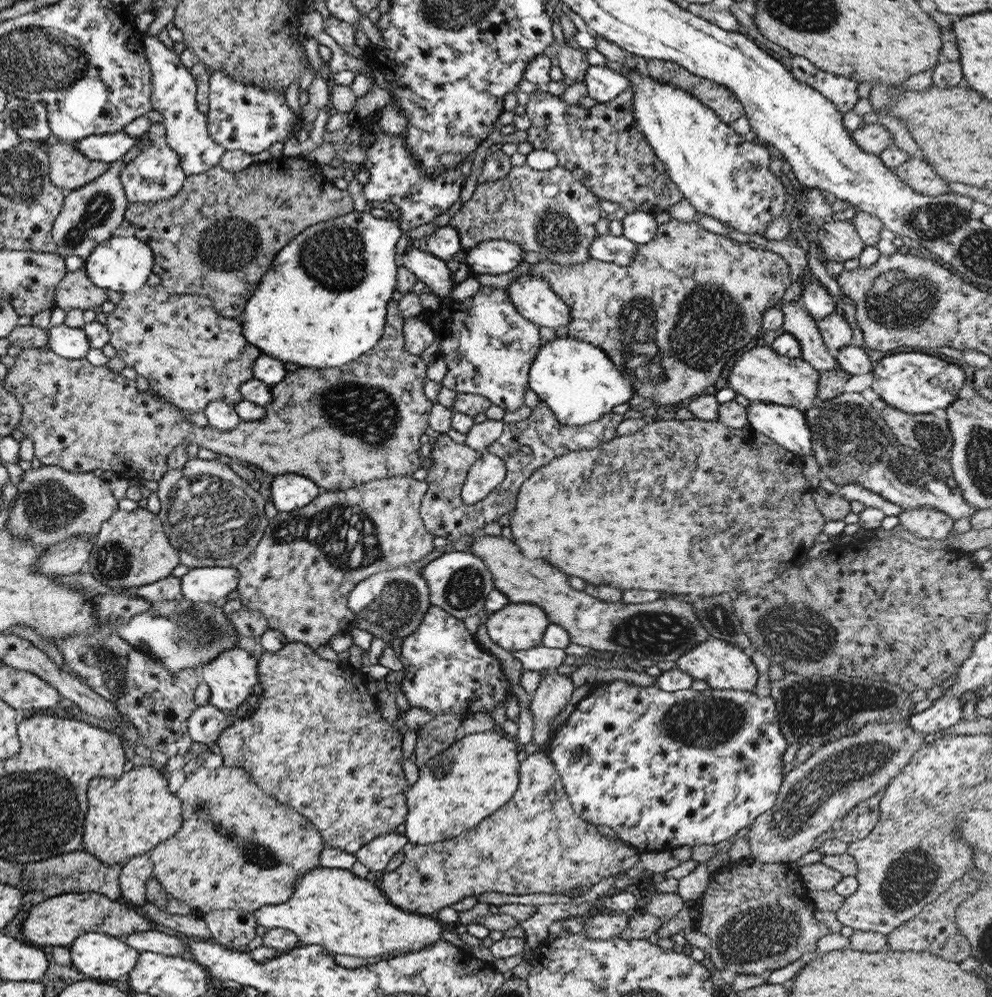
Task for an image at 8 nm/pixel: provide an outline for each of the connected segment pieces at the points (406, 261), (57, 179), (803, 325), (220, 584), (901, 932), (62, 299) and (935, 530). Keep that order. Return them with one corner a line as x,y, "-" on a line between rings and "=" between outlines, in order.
419,244
407,246
403,255
397,259
397,264
407,268
416,280
425,284
426,290
431,290
440,298
448,296
456,286
446,262
429,254
=
58,141
47,147
48,179
67,194
107,172
109,163
89,161
75,149
73,141
=
797,302
778,304
782,312
782,328
799,342
800,357
815,370
841,369
827,350
812,316
=
236,567
190,568
179,577
180,594
189,602
215,602
236,589
238,578
=
953,882
951,888
941,893
935,900
923,907
913,918
906,920
902,925
893,929
886,935
886,944
891,951
927,951
935,956
941,956
943,960
961,962
971,954
969,943
956,927
956,906
969,896
969,884
957,884
=
84,266
75,272
67,271
54,290
54,306
65,312
74,309
91,310
103,304
105,300
104,289
89,282
=
933,507
902,509
898,514
902,529
917,538
943,539
949,534
953,521
948,514

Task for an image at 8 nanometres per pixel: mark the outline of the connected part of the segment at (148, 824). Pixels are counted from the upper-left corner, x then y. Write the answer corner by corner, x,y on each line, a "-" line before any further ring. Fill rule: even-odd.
136,761
129,771
115,780
95,777
87,788
87,804
89,808
84,816
84,831
82,834
83,850
92,854
97,860
105,864
117,864
120,861
136,857
141,852
147,852
167,837
173,836
180,827
182,818
180,800
167,789
166,773
159,773
157,769

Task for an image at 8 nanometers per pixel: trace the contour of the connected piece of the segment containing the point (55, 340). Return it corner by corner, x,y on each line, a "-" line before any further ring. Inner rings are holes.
61,323
59,326
49,326
47,331
46,345
59,356
68,359
84,358
89,350
82,328
69,328

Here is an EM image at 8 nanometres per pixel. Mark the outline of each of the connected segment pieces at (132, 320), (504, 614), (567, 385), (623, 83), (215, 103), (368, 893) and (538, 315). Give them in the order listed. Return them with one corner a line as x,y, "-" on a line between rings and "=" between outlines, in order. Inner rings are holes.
144,284
133,293
122,293
121,298
114,303
114,305
113,311
106,314
105,326
110,336
108,344
115,349
116,356
123,360
126,367
133,368
139,376
143,376
143,378
147,380
148,388
152,394
160,396
167,403
189,414
203,412
209,402
223,402
223,404
227,404
227,406
233,406
237,402
240,402
242,396
238,391
239,385
242,382
253,379
250,368
253,361
261,355
262,352
258,348
251,346
243,336
241,336
239,318
223,318
220,314
217,314
216,310
213,310
210,300
206,296
199,296
198,294
175,294
163,288
160,284
153,287
=
515,602
489,613
484,625
491,642
509,652
540,645
539,641
549,624
541,608
=
569,336
555,337
538,346
528,370
528,388
547,406
557,422
569,428
596,421
634,394
630,382
621,376
600,348
=
604,64
589,65
584,72
585,88
587,96
596,100
597,103
604,103
611,100
615,95
623,92
630,86
623,72
615,73
=
211,70
209,71
209,78
208,78
208,111
205,114
206,118
206,130
209,134
209,138
217,144
217,146
221,146
221,149
225,151
242,151
245,154
255,155
257,153
263,152
267,150
273,142
285,142
287,138
295,138
294,137
294,127
297,125
299,126
299,112
292,112
292,110
287,106
285,97
284,97
284,90
276,90
276,88
268,88
265,90
262,86
255,86
254,84
241,84
236,80
233,80
230,76
227,76
224,72
219,72
218,70
=
315,867
301,874
295,880
295,888
285,902
257,907
254,910
257,924
267,929
290,930
298,940
299,946
319,945
332,955
345,954
355,958
379,956
384,952
419,951
423,946
438,942
441,927
433,916
419,915
412,911
404,911
393,905
377,887
367,880
356,877
350,870
=
519,275
506,288
506,295
513,308
537,327
547,326
555,330
568,323
567,306
550,289
545,279

